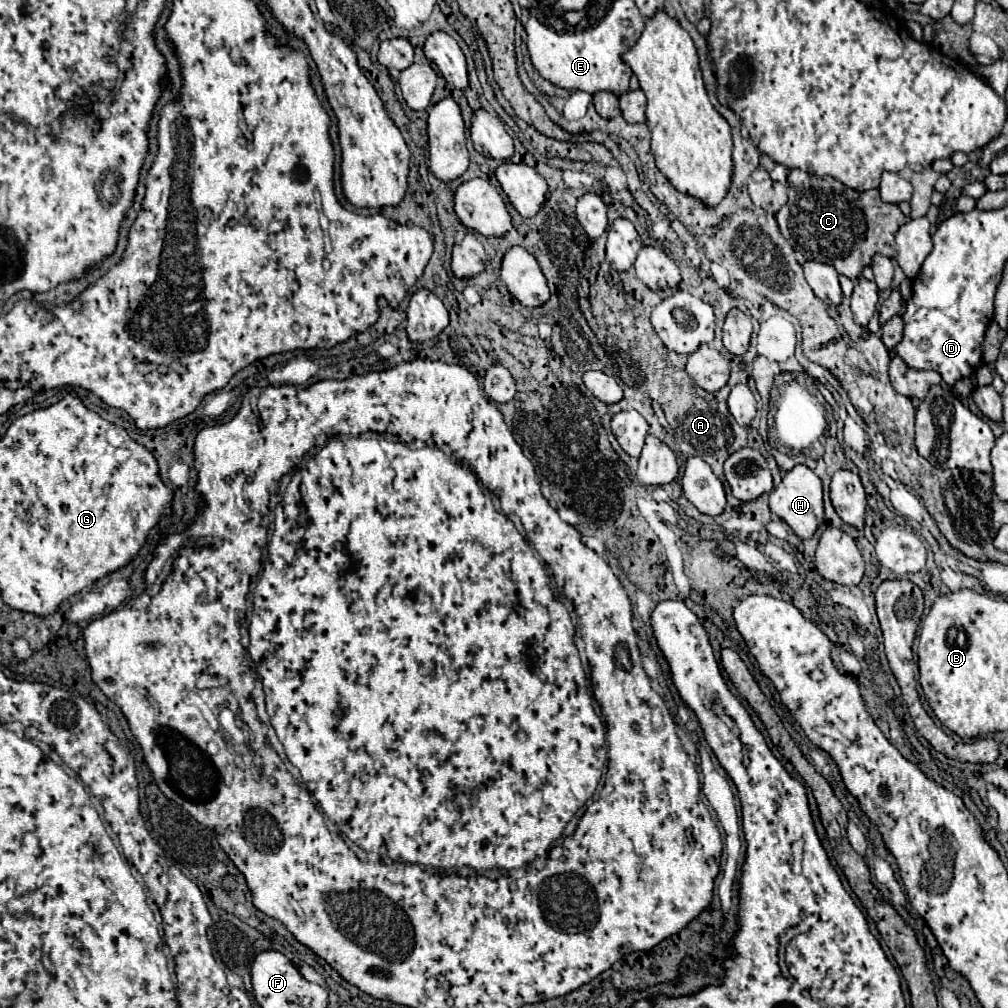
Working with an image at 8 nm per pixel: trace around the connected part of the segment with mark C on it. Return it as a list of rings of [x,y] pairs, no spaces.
[[[790,170],[788,174],[788,208],[794,248],[806,260],[830,264],[852,280],[860,276],[860,270],[872,262],[876,252],[888,258],[896,256],[894,236],[906,222],[896,204],[882,202],[878,190],[856,192],[830,176],[814,176],[802,170]]]

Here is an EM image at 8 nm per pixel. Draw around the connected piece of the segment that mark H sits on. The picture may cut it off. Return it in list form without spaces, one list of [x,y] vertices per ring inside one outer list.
[[[798,464],[790,472],[786,472],[782,476],[782,482],[776,486],[774,494],[770,492],[770,510],[776,516],[780,516],[796,532],[798,538],[802,538],[802,540],[812,538],[812,534],[816,532],[816,528],[822,524],[822,518],[824,518],[822,482],[814,474],[814,470],[810,470],[804,464]]]

